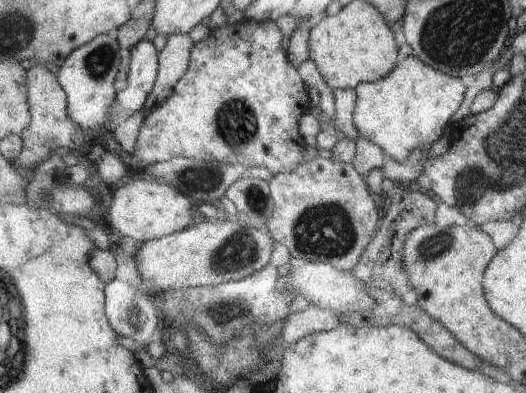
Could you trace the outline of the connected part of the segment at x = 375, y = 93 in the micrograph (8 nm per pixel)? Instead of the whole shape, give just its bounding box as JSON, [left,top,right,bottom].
[354,56,464,163]

